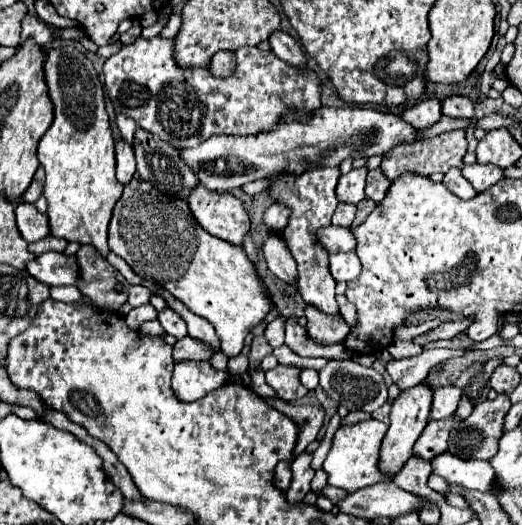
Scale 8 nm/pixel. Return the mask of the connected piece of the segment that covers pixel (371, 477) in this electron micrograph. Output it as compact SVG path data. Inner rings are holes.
M371 418L365 422L357 422L351 426L343 426L333 436L333 448L323 464L323 470L329 474L329 484L343 488L347 492L357 492L363 486L371 486L377 482L391 482L393 476L381 472L379 468L379 454L381 454L381 440L387 432L387 424Z

